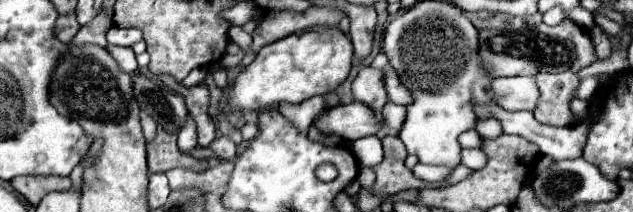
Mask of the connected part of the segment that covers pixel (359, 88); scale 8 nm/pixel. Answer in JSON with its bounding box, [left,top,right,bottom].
[352,67,386,113]

